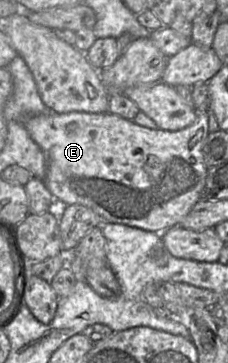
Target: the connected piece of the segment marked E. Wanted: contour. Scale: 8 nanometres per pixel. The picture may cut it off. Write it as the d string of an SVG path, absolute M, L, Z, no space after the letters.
M51 110L31 116L25 121L25 128L30 137L36 142L44 153L46 161L46 175L43 179L45 186L60 205L80 204L91 208L105 221L137 227L146 231L162 233L172 227L178 226L180 221L190 212L193 206L201 199L201 192L205 185L207 166L204 163L203 149L208 137L209 111L196 110L196 119L190 126L179 131L165 131L161 129L149 129L136 124L119 115L108 112L68 112L56 113Z

